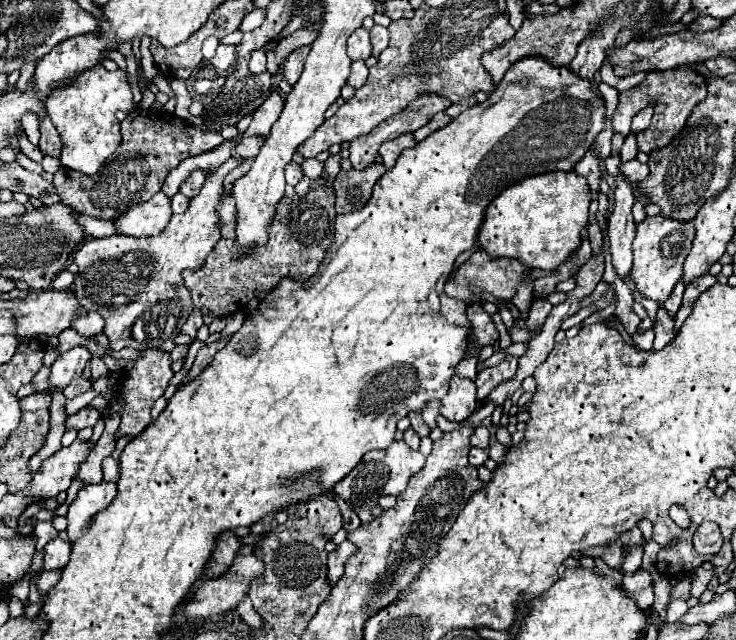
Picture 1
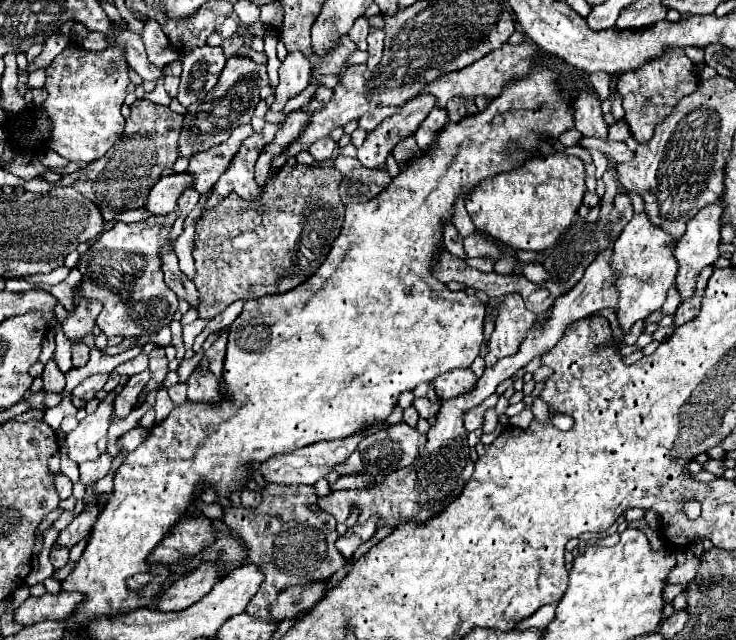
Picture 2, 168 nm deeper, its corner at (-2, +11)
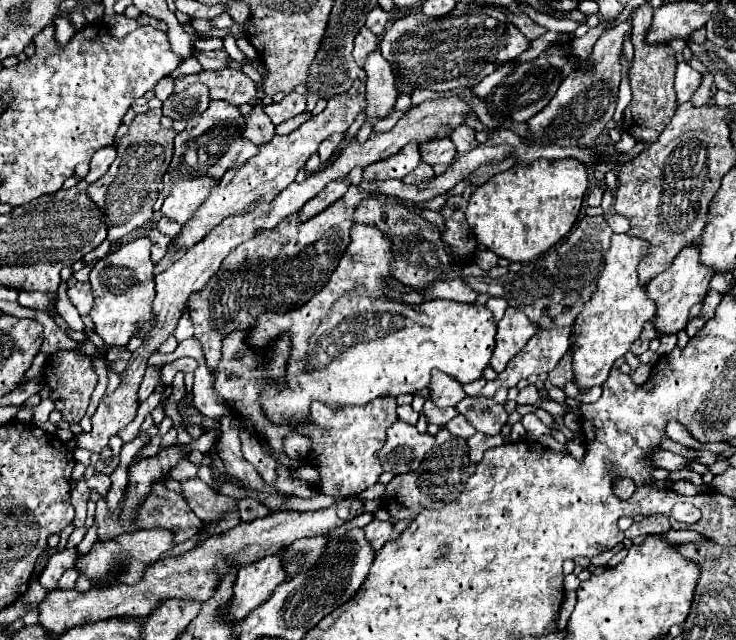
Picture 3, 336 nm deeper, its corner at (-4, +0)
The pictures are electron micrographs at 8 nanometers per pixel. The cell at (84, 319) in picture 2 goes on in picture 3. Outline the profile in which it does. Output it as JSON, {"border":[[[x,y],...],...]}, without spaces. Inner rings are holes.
{"border":[[[75,283],[73,287],[69,287],[69,299],[71,303],[77,307],[77,311],[81,315],[87,315],[93,307],[93,295],[91,295],[91,285],[89,283]]]}

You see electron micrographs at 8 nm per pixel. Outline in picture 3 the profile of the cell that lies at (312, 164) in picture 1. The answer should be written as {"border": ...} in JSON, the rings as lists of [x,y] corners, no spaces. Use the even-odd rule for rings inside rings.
{"border":[[[335,133],[335,135],[331,135],[329,139],[325,139],[325,141],[319,145],[319,157],[321,157],[321,161],[323,161],[323,163],[327,163],[327,161],[331,159],[333,151],[337,149],[337,145],[339,145],[343,139],[345,139],[345,135]]]}

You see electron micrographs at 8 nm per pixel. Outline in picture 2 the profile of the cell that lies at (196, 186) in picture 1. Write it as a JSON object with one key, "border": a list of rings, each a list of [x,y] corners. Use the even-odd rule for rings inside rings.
{"border":[[[251,124],[239,126],[239,128],[231,130],[231,136],[223,144],[217,144],[213,148],[209,148],[207,152],[195,154],[189,160],[187,172],[189,172],[189,176],[195,178],[193,188],[199,194],[205,194],[219,180],[221,172],[225,172],[225,168],[231,164],[233,156],[239,152],[245,138],[249,138],[251,134],[253,134]]]}

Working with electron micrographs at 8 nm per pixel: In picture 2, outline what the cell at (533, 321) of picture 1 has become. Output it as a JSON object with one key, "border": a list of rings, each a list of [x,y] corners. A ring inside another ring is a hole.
{"border":[[[509,294],[495,320],[495,330],[489,340],[489,352],[485,356],[485,366],[497,364],[497,360],[517,354],[521,340],[525,340],[529,328],[533,328],[537,316],[529,312],[517,294]]]}

